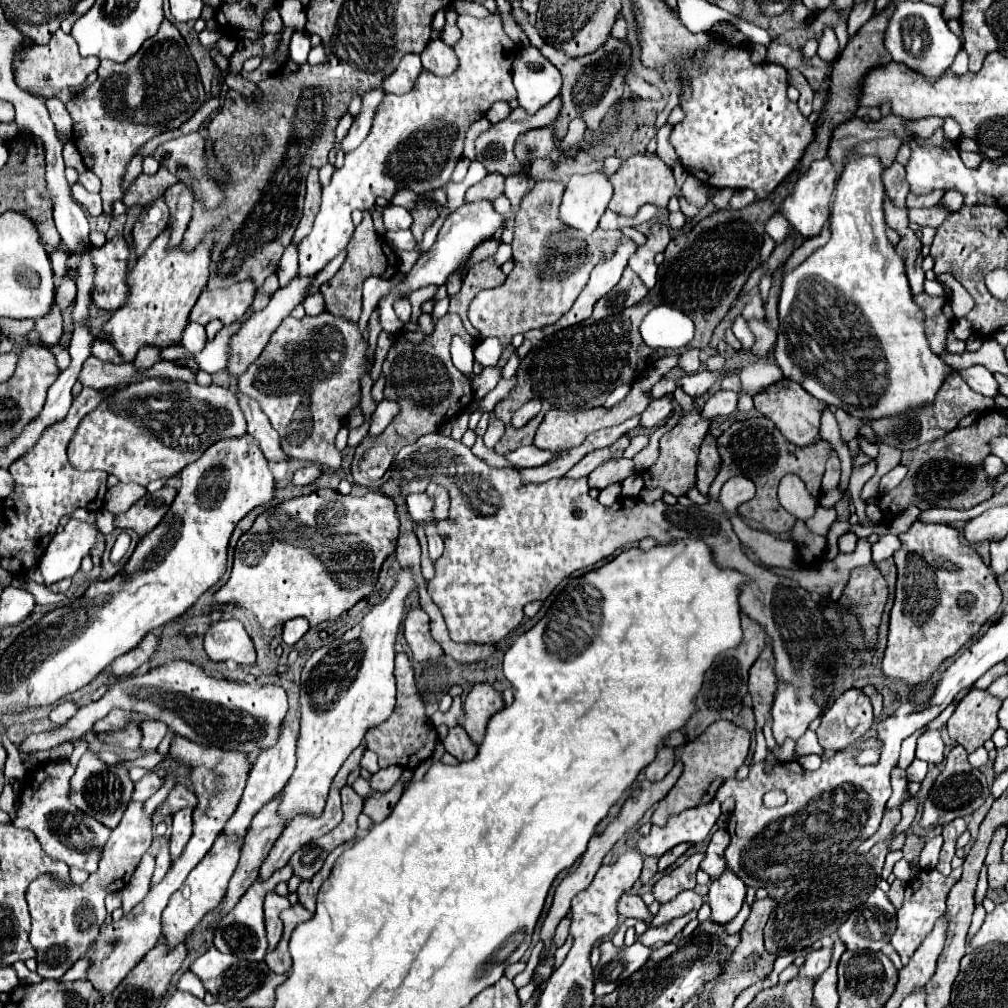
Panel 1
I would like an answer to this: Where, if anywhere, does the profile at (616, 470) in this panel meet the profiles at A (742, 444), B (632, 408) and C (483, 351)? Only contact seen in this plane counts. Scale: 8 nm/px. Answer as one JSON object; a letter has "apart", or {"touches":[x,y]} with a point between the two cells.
{"A":"apart","B":"apart","C":"apart"}

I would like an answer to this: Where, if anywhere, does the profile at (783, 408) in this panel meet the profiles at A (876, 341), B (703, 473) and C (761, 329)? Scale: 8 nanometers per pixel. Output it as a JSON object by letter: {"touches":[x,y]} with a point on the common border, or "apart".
{"A":{"touches":[806,390]},"B":"apart","C":"apart"}

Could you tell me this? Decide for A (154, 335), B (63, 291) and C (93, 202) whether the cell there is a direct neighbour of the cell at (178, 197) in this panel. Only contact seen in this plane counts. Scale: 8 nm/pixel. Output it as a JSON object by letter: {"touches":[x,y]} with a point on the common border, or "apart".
{"A":{"touches":[170,237]},"B":"apart","C":"apart"}

